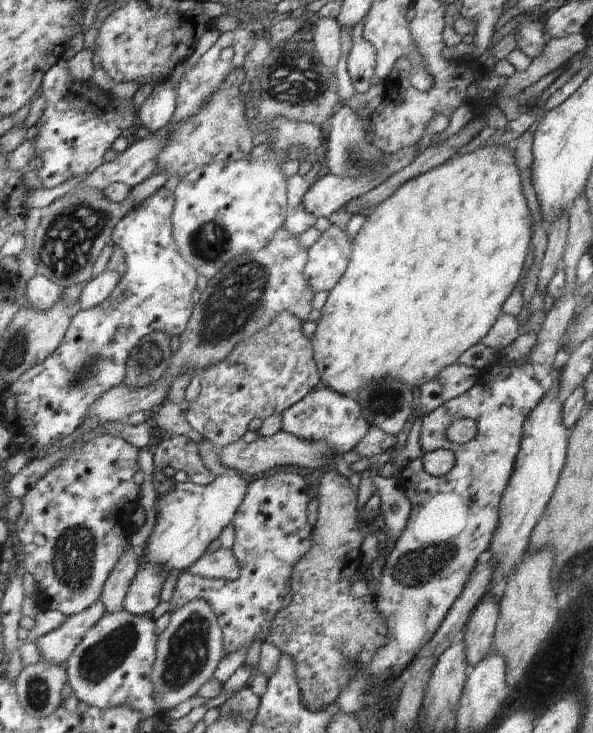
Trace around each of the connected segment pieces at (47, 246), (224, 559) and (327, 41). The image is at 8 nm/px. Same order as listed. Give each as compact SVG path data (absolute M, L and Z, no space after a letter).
M75 188L68 194L42 208L42 216L32 242L32 256L36 272L54 282L61 289L90 282L92 266L102 248L111 242L113 228L135 206L132 196L122 202L108 200L102 190Z
M220 547L212 553L204 553L186 572L204 578L236 580L240 576L240 565L231 550Z
M322 17L318 19L312 37L316 44L316 52L330 74L334 74L336 71L336 65L341 56L340 29L341 26L336 19Z

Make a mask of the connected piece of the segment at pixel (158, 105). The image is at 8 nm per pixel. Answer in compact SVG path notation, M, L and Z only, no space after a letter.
M171 77L153 85L151 95L136 108L142 127L155 133L172 121L178 98L176 90L177 88L172 86Z

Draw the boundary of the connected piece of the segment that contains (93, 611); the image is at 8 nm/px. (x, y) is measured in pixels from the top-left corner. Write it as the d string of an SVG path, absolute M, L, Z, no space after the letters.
M96 600L88 610L67 618L62 626L39 637L34 646L42 652L42 661L61 666L67 664L74 648L82 642L86 632L104 616L104 604Z

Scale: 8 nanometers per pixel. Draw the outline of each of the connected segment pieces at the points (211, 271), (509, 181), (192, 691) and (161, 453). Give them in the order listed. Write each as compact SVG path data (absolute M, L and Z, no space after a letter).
M269 152L256 160L240 159L234 162L212 162L208 166L194 168L173 190L172 236L180 256L208 281L212 280L228 262L244 252L260 252L283 226L288 212L287 179L280 164L290 159L290 152Z
M513 144L506 147L495 148L495 146L484 146L469 154L460 154L448 159L444 164L399 186L388 200L384 200L369 212L366 222L353 238L352 256L346 272L329 292L328 299L320 311L321 316L316 321L315 334L311 339L316 370L320 375L321 384L326 388L342 396L355 397L360 388L390 376L396 382L402 382L417 392L426 382L434 380L446 366L456 364L456 360L468 348L480 343L494 326L498 316L501 316L502 304L512 294L512 290L522 276L524 260L532 242L532 230L530 230L532 219L522 194L522 180L520 180L520 170L516 166Z
M193 600L171 614L168 627L158 636L150 674L153 699L165 708L163 714L196 695L202 684L212 680L224 656L221 626L206 600Z
M176 435L162 440L154 450L153 462L153 474L170 466L186 472L190 481L200 486L212 484L217 477L204 466L199 448L188 436Z

